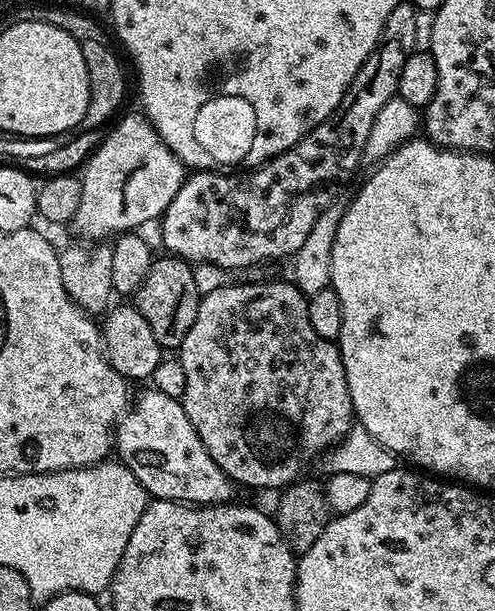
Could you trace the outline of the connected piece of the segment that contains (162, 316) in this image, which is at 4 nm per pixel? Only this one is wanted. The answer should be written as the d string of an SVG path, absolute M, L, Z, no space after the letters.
M155 257L151 261L146 275L132 295L132 304L140 316L148 320L148 328L152 328L152 336L156 336L159 346L177 348L181 346L184 336L188 336L188 328L192 328L196 320L200 287L194 279L190 263L178 257L165 257Z

